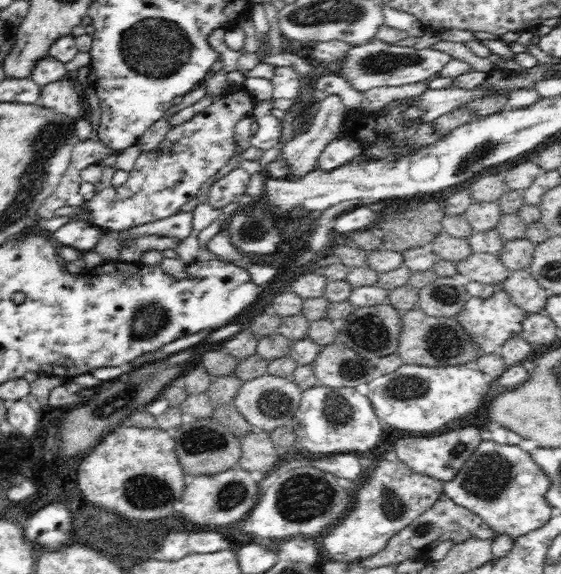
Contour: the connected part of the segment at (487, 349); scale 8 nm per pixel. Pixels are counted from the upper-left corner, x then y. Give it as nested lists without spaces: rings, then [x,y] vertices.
[[[501,289],[493,292],[488,298],[471,296],[465,300],[462,308],[457,312],[457,324],[465,330],[465,334],[471,338],[477,349],[484,354],[493,354],[506,344],[506,341],[518,337],[521,333],[521,323],[527,313],[511,301],[511,296]]]

